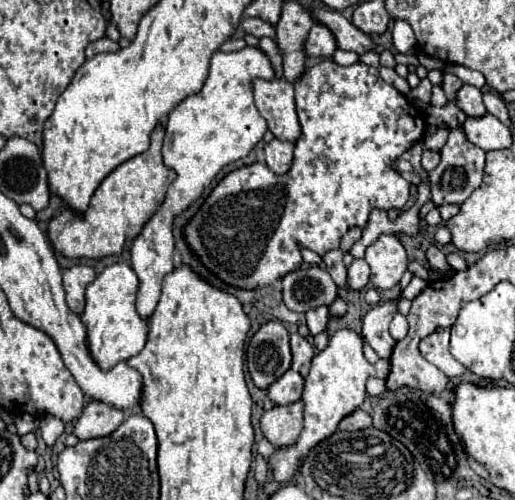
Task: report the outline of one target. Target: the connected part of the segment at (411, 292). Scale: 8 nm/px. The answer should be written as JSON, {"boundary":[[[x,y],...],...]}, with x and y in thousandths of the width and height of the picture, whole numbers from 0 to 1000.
{"boundary":[[[802,554],[802,562],[783,578],[783,584],[777,586],[775,596],[790,596],[794,600],[802,600],[810,586],[817,586],[821,578],[825,578],[825,562],[821,558],[814,558],[814,554]]]}

